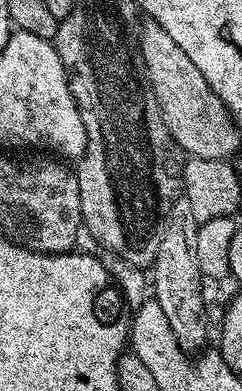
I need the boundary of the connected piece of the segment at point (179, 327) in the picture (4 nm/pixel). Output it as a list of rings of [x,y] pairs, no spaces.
[[[178,196],[165,213],[163,239],[159,239],[157,258],[151,266],[152,300],[163,307],[163,315],[167,315],[178,345],[186,351],[200,350],[205,341],[205,297],[201,294],[203,274],[195,247],[199,237],[198,224],[195,214],[191,212],[191,203],[187,203],[185,196]]]

